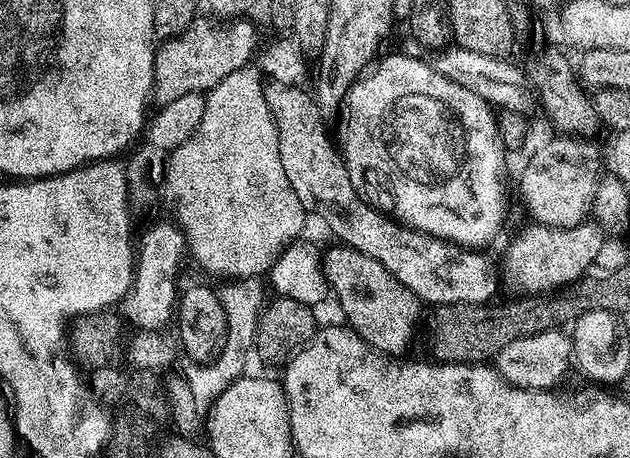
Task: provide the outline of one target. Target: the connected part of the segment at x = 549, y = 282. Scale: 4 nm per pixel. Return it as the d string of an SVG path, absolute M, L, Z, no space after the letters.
M585 222L569 228L548 228L533 223L531 227L524 241L512 252L512 268L526 287L540 290L574 283L588 267L591 269L595 265L606 239L605 225L599 222Z

